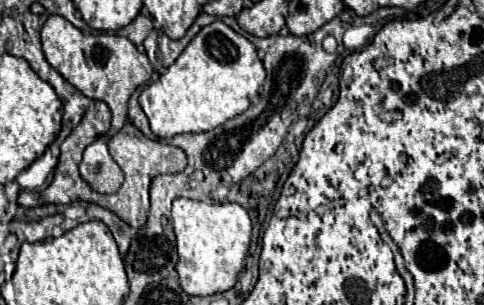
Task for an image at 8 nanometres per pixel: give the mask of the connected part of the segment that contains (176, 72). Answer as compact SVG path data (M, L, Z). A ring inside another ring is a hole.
M216 20L204 26L176 62L150 86L140 92L140 106L158 138L174 138L186 132L208 132L226 120L242 114L250 98L258 94L266 78L256 48L242 34Z

